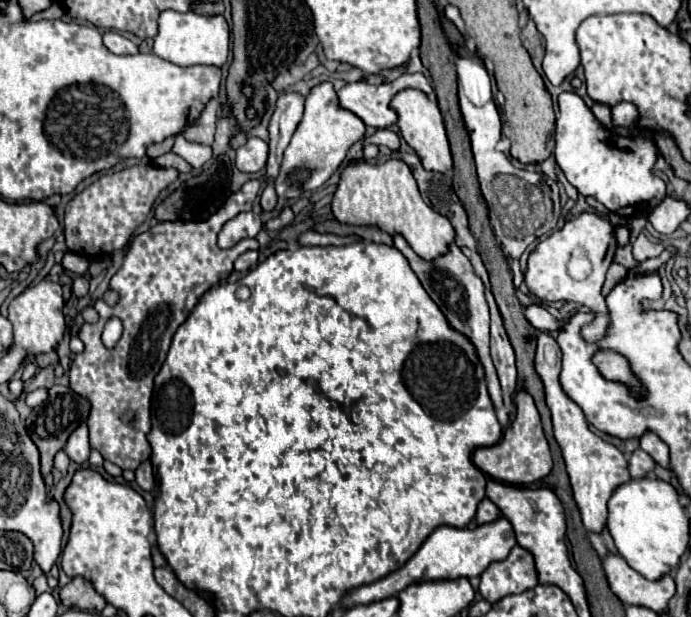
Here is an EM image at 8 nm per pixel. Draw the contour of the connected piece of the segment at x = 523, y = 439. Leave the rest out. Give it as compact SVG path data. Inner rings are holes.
M517 391L515 393L515 405L517 405L515 421L505 429L503 439L493 446L483 447L481 451L475 451L473 463L483 473L487 473L493 481L501 481L507 485L527 485L527 483L539 481L545 475L549 475L553 469L553 461L551 461L549 443L543 435L541 419L539 419L537 407L533 403L533 397L527 391Z

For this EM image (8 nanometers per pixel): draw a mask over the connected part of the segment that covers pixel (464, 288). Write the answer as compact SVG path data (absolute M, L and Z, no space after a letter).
M395 235L393 241L395 241L395 247L407 257L407 261L409 261L411 269L415 271L415 275L419 277L421 285L425 287L429 297L439 305L439 309L443 311L443 315L447 317L451 327L461 331L463 335L467 335L471 339L471 343L477 347L479 359L483 359L491 401L493 401L495 409L499 409L503 405L503 401L501 401L499 379L497 379L495 367L493 367L491 357L489 357L489 309L487 309L487 301L483 295L483 281L475 275L469 259L463 255L463 251L455 243L449 245L449 251L445 255L441 255L433 261L425 261L409 247L409 243L403 239L403 235Z

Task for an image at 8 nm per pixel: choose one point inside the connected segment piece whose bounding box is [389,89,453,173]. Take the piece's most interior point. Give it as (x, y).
(418, 117)

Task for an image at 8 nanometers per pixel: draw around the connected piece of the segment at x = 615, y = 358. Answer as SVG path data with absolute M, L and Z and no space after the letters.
M599 349L593 357L591 357L593 365L597 367L597 371L601 373L601 377L605 377L607 381L615 381L621 383L629 389L629 393L635 399L645 399L647 391L641 385L641 381L637 379L637 375L633 373L629 359L617 351L611 349Z

